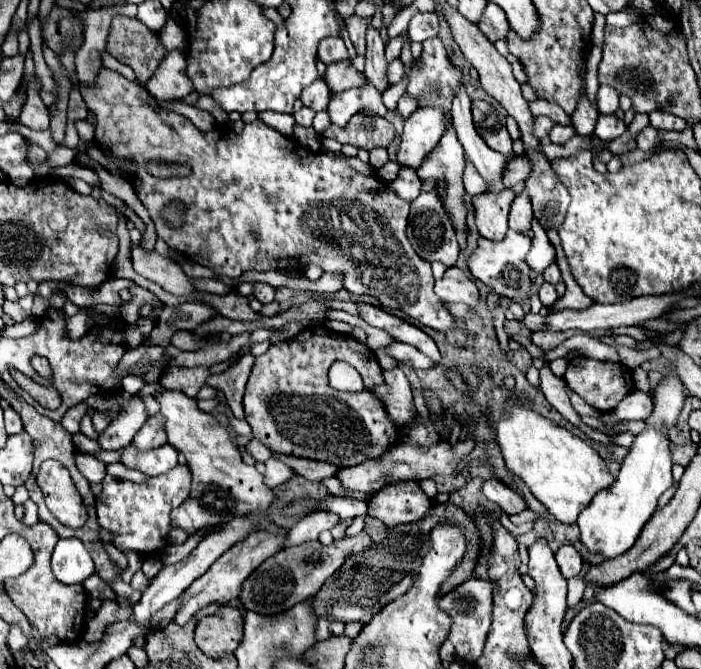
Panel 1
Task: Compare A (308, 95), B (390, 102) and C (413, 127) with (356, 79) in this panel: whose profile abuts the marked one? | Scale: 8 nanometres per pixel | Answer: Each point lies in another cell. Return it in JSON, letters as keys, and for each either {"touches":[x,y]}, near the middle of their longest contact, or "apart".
{"A":{"touches":[327,85]},"B":"apart","C":"apart"}

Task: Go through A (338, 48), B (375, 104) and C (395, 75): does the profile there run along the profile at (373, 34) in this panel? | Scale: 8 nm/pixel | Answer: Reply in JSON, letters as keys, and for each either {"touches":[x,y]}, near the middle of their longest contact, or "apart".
{"A":"apart","B":{"touches":[374,86]},"C":{"touches":[386,75]}}

